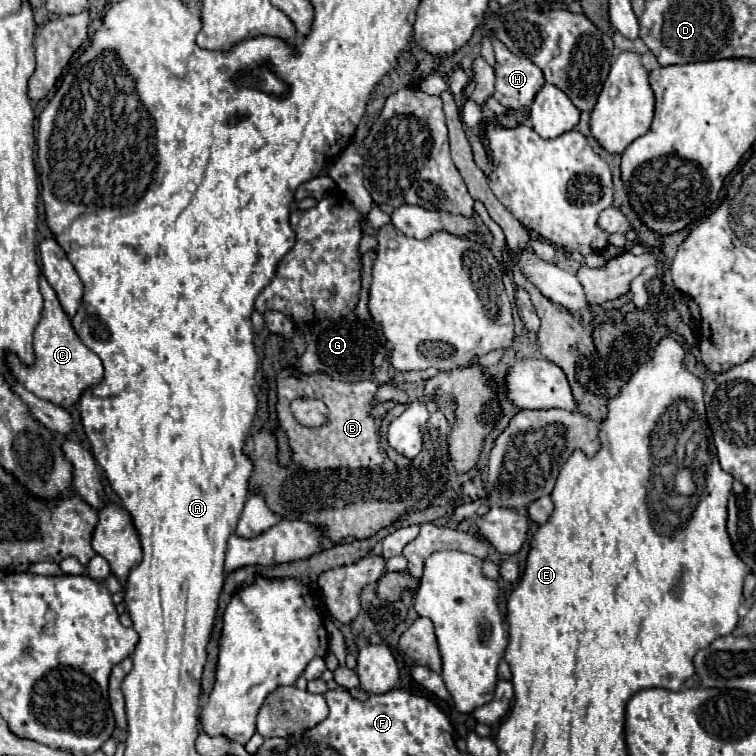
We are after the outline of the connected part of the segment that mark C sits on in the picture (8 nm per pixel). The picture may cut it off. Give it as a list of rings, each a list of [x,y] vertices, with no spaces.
[[[45,276],[39,278],[41,294],[43,294],[43,312],[41,322],[35,328],[35,362],[33,366],[25,366],[15,354],[7,352],[5,364],[9,366],[11,374],[33,394],[37,394],[43,400],[49,400],[57,406],[71,408],[81,392],[93,384],[99,384],[103,378],[103,364],[97,354],[93,354],[75,334],[69,316],[63,312],[55,290],[49,286]]]

